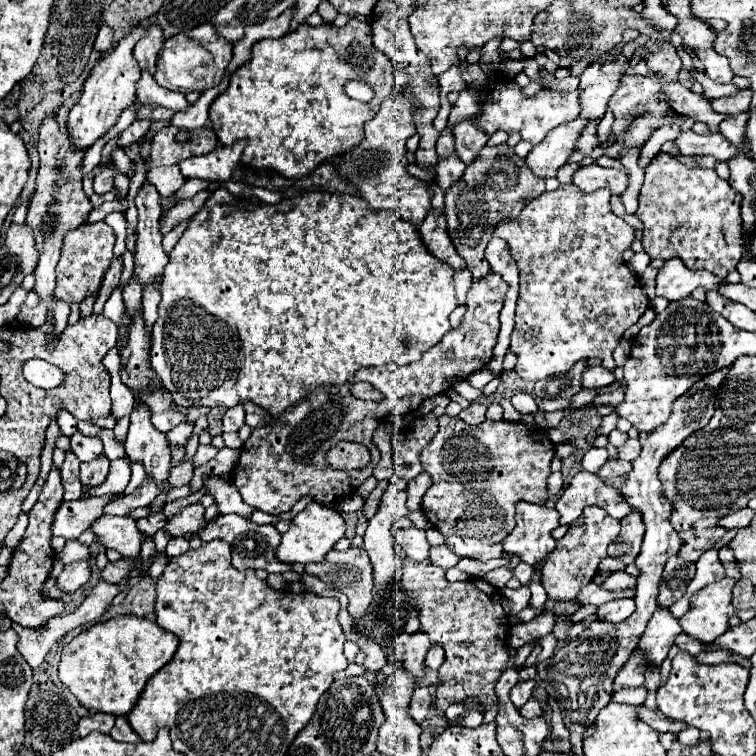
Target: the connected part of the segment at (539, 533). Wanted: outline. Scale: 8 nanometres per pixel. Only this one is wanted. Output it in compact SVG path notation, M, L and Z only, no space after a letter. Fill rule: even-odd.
M521 502L515 520L515 528L503 540L503 552L537 568L555 548L551 530L559 526L559 514L547 506Z

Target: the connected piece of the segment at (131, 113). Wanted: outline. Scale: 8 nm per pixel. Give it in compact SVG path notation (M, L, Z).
M129 108L129 110L125 110L121 116L119 116L119 124L115 124L113 126L113 132L109 132L109 138L113 138L113 136L117 136L119 132L123 132L133 120L135 120L135 108Z

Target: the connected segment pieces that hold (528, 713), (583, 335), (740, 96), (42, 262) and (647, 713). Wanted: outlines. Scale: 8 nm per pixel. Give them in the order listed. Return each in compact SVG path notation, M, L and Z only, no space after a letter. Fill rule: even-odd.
M533 698L533 700L529 700L523 708L521 708L521 716L525 716L525 718L539 718L543 714L543 710L541 710L541 706L539 706L539 702Z
M559 186L555 192L543 192L537 200L531 200L517 216L517 220L509 220L509 224L499 224L495 228L495 234L499 238L503 238L507 244L509 244L509 252L511 252L511 258L515 260L517 268L519 268L519 278L521 278L521 292L519 292L519 300L517 300L517 310L515 310L515 330L511 334L511 350L513 354L517 354L517 376L523 378L523 380L531 380L531 382L537 382L537 380L545 380L545 378L551 378L551 376L559 376L559 374L565 374L573 368L573 364L577 360L585 360L585 358L601 358L603 360L603 366L607 370L615 370L615 360L613 360L613 350L617 348L619 340L623 338L623 332L633 326L641 316L643 312L649 308L647 304L647 296L641 288L641 282L635 280L637 276L629 270L627 262L621 258L621 254L631 246L633 242L633 228L617 218L613 212L611 212L611 206L609 206L609 190L601 188L601 190L595 190L591 194L585 194L581 192L577 186Z
M751 88L739 90L735 96L725 96L725 98L717 98L711 100L713 108L719 114L741 114L741 112L749 112L751 106Z
M49 116L43 120L43 126L39 130L37 150L39 150L41 166L39 166L39 174L37 174L37 188L35 188L35 194L31 198L29 212L27 212L27 224L31 224L35 230L35 242L37 242L37 252L39 252L39 264L35 270L37 282L35 282L33 290L41 296L41 302L35 308L23 305L15 320L19 324L27 324L27 326L35 328L35 326L45 324L47 314L51 312L53 320L55 320L53 326L55 326L57 334L61 334L61 330L65 330L65 326L67 326L69 304L65 304L65 302L57 304L51 298L53 284L55 284L55 266L59 262L65 232L85 224L93 206L81 186L81 160L83 160L85 152L81 152L81 156L73 156L69 152L69 134L65 130L61 130L55 116Z
M637 706L637 718L643 720L645 724L649 724L653 730L657 732L671 732L671 734L679 734L685 724L677 722L677 720L669 720L665 714L661 714L657 708L651 710L647 706Z

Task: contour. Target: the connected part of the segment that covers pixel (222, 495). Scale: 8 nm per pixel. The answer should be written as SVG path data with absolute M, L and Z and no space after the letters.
M209 474L207 480L205 480L205 492L213 496L213 502L219 510L219 514L229 514L229 512L235 512L243 518L247 518L255 508L247 506L241 498L241 494L237 492L237 488L227 482L227 480L221 480L219 476L213 476Z

